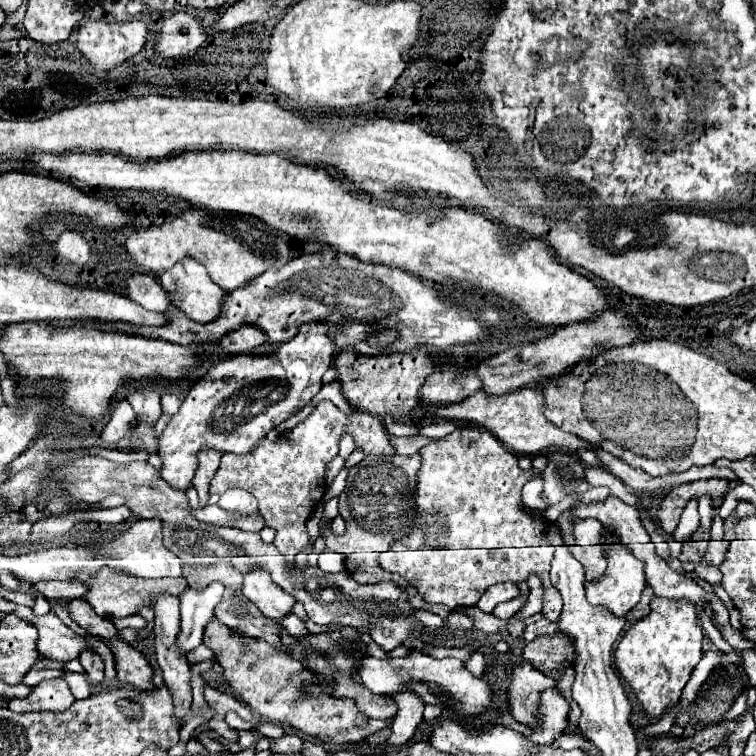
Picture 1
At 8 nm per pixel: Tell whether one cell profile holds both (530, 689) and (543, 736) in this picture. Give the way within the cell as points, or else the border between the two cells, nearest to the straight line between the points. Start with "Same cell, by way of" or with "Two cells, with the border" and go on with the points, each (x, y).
Two cells, with the border (532, 727), (538, 725), (537, 709), (540, 707), (541, 693), (544, 692), (545, 689), (556, 687)

